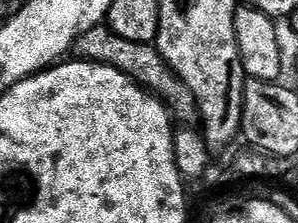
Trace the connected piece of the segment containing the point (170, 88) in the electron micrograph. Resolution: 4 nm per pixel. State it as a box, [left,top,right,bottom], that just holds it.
[73,26,200,126]

